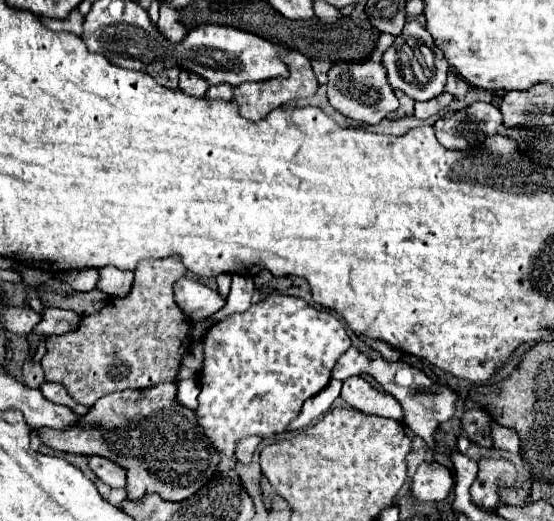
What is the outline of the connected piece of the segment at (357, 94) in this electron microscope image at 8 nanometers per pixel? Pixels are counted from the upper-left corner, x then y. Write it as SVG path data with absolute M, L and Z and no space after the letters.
M383 34L377 42L377 50L369 60L363 60L357 64L333 64L333 68L329 70L327 98L331 106L357 124L379 124L389 112L395 112L399 106L397 96L387 82L387 74L381 62L383 52L393 44L393 38L395 36L391 34Z

